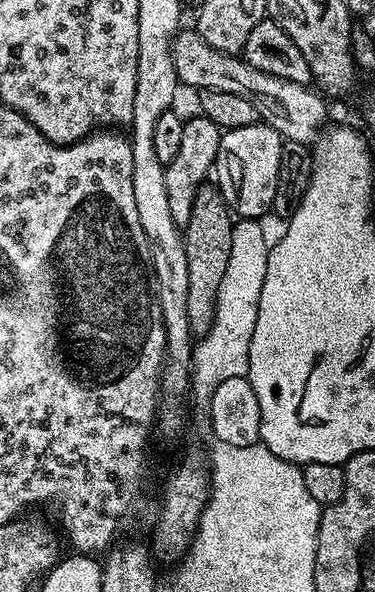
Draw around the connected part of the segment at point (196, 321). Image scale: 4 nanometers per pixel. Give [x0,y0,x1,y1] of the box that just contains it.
[182,184,234,336]

